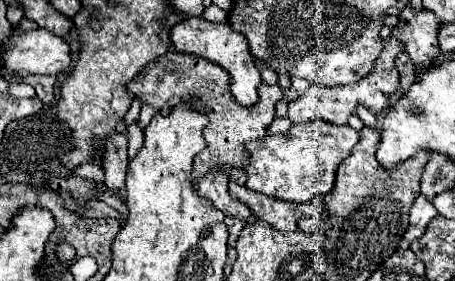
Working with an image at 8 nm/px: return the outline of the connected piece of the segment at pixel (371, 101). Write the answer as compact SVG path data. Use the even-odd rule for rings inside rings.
M389 37L385 39L385 47L381 51L381 55L377 57L371 73L361 79L359 83L351 83L351 85L337 85L337 87L321 87L321 85L311 85L307 89L305 95L301 95L299 99L291 101L289 103L289 119L293 123L309 123L309 121L329 121L329 123L341 123L345 125L349 115L355 113L355 105L365 105L369 107L373 113L389 107L389 95L393 91L397 91L397 85L399 85L399 75L397 75L397 69L393 65L393 59L397 53L403 51L403 43L397 41L395 37Z

